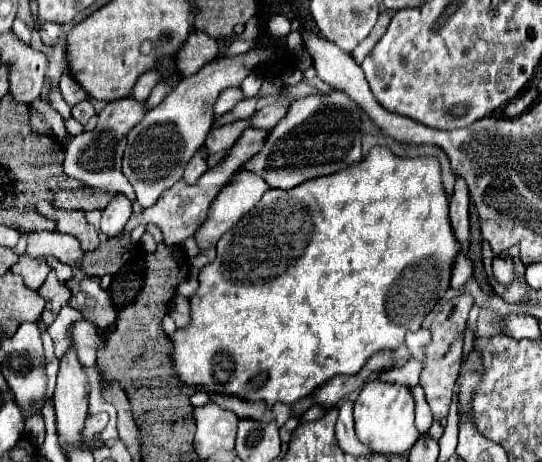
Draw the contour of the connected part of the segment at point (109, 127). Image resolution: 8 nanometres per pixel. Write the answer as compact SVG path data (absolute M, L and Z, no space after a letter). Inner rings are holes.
M121 98L115 102L109 102L99 114L99 122L93 132L83 132L79 136L73 136L63 146L65 158L63 158L63 172L69 178L77 178L87 188L99 188L99 190L113 190L123 192L133 200L133 186L129 180L125 180L121 172L121 156L127 142L127 132L147 114L143 102L137 102L133 98Z

